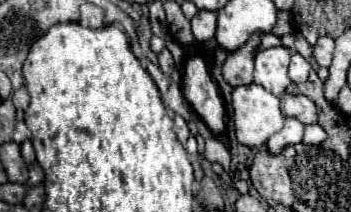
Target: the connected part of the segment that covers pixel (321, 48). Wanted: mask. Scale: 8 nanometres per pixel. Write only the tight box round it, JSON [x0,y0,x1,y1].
[314,37,334,67]

